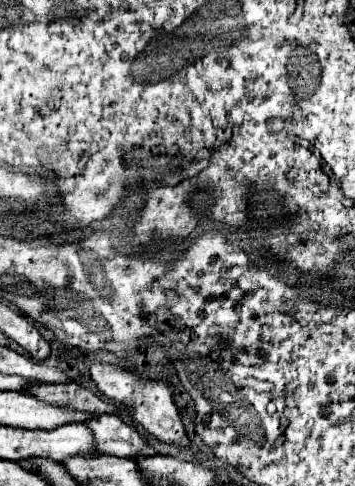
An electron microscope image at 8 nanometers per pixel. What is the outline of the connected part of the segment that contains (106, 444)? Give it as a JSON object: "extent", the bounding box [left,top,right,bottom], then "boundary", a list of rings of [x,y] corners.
{"extent":[86,415,156,457],"boundary":[[[96,415],[86,421],[94,435],[98,453],[132,457],[132,455],[154,455],[156,451],[118,415]]]}

